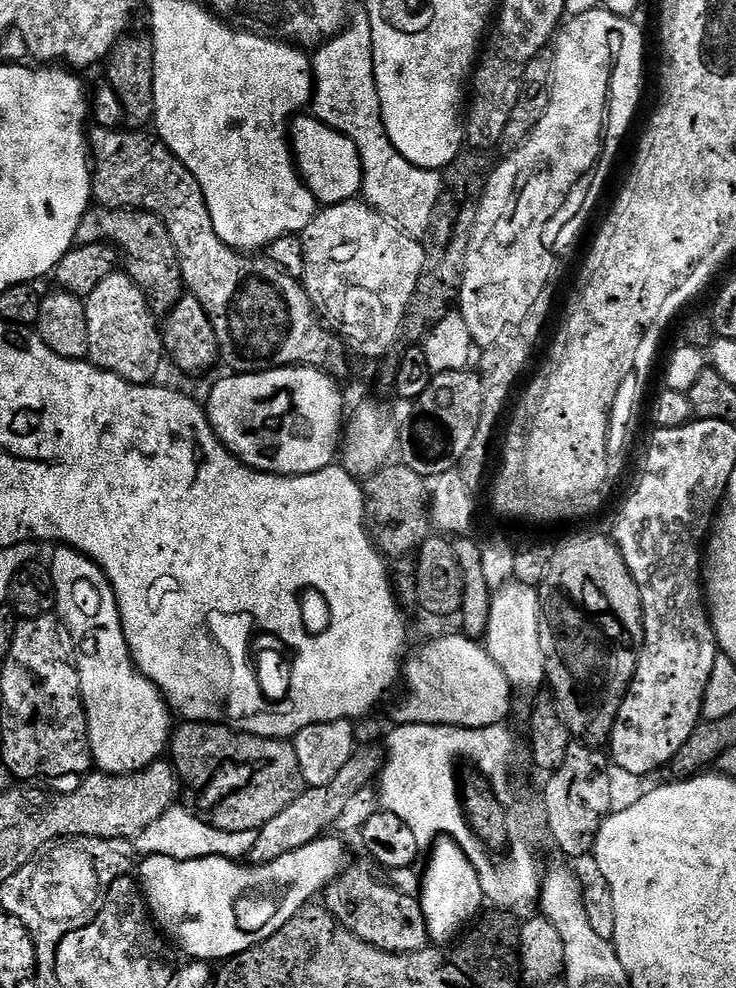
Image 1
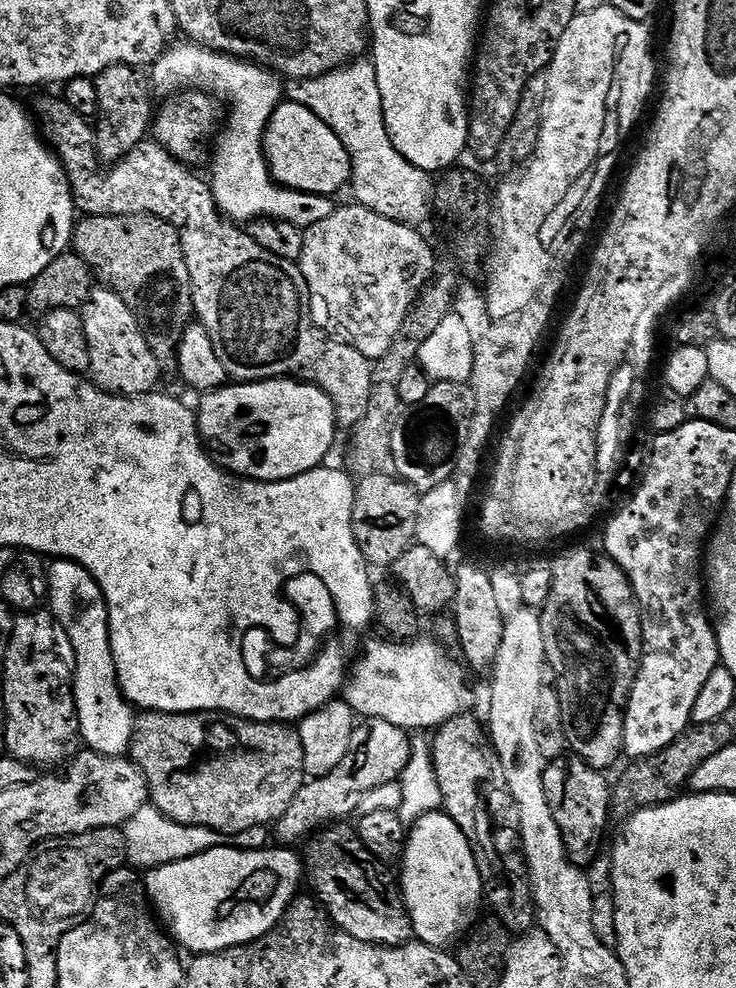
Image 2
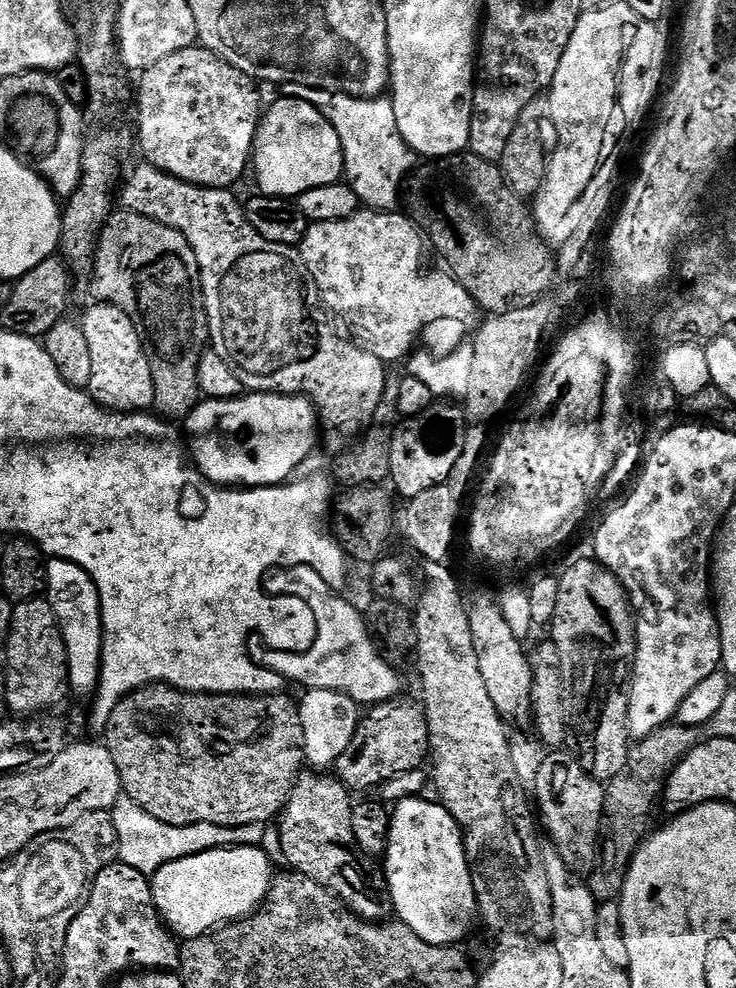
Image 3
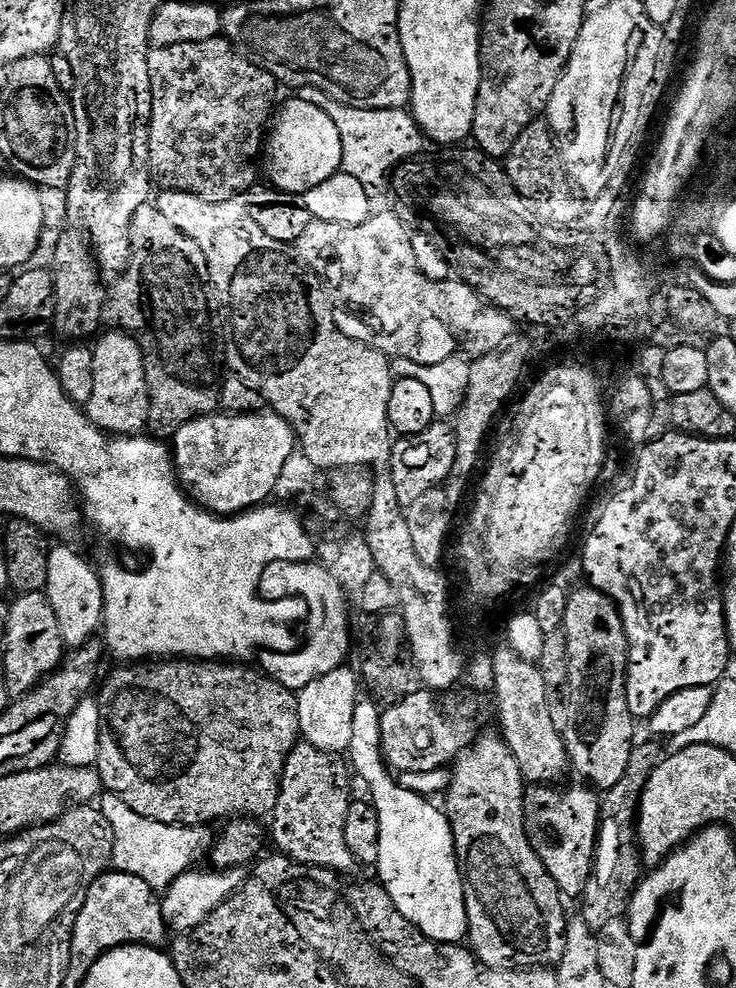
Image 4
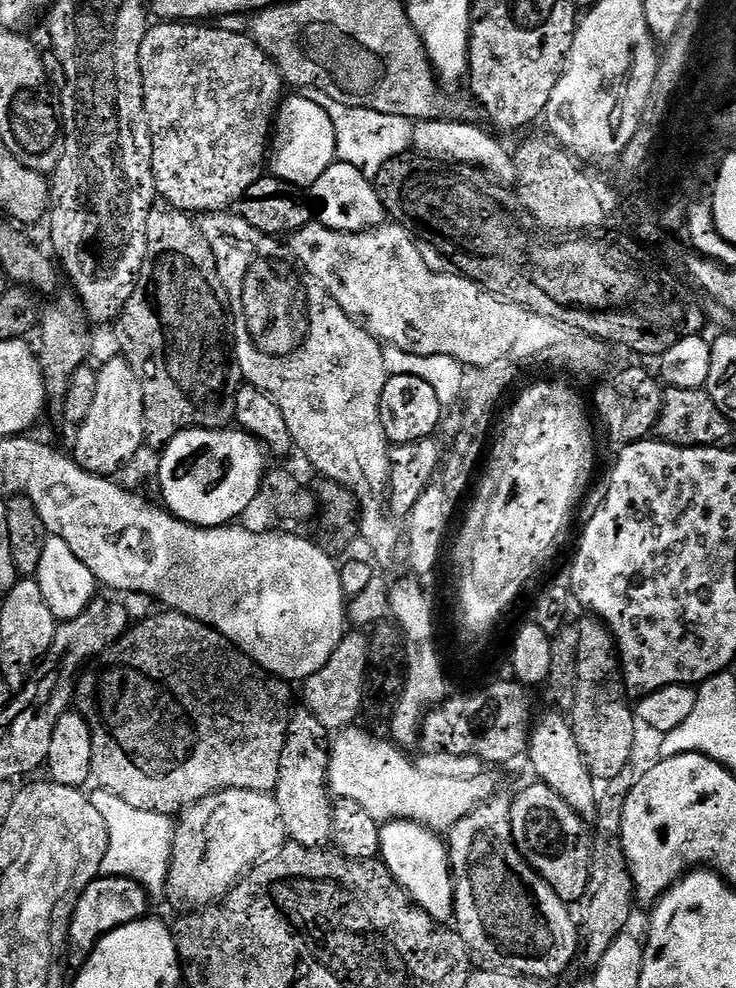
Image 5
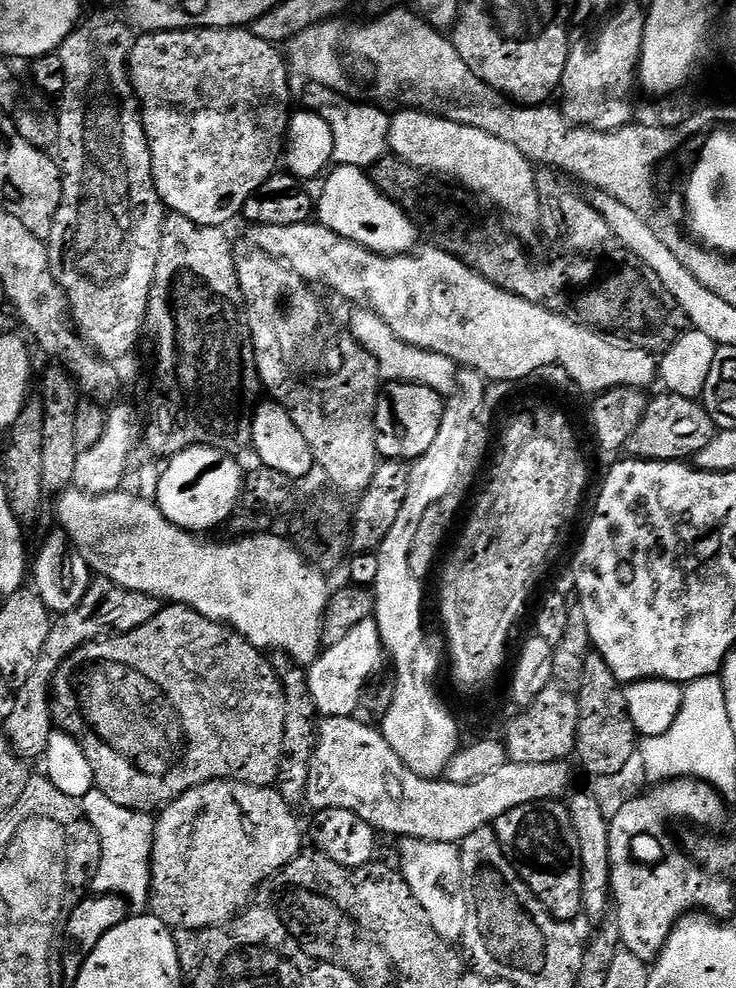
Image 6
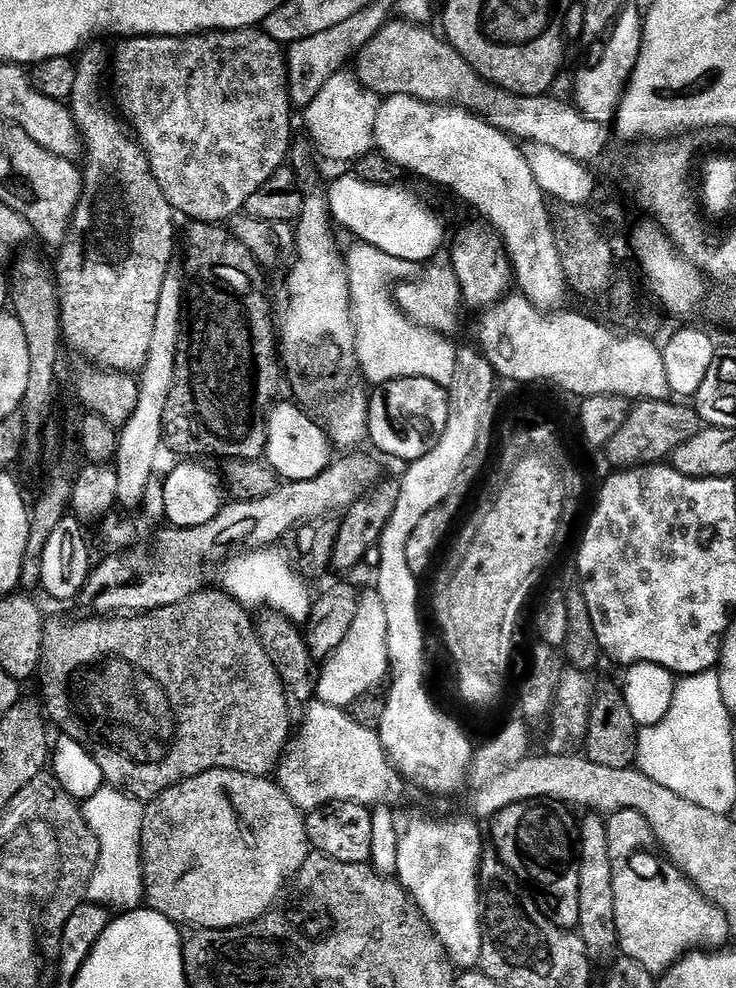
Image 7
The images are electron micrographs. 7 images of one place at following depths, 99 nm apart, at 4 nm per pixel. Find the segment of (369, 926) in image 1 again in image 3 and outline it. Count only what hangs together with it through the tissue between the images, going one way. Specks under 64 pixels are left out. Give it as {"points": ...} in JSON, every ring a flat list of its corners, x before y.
{"points":[[308,770,301,775,300,779,297,780,296,784,292,787,292,793,288,799,288,805,285,806,284,811,280,813,278,817,278,825,280,824,280,852,284,855,284,860,288,863,287,867,291,871,302,874,306,878,310,878,314,882,318,882,323,886,323,888,328,889,329,892,334,893,334,895,344,901,347,904,348,909,359,916,362,920,367,920,369,922,384,922,387,921,387,916,393,915,393,907,391,900,391,891,388,889,388,880,385,876,385,869,381,867,379,863,373,857,367,856,364,851,358,846,358,838,354,838,354,822,352,821,352,805,354,803,354,796,350,789,332,774,321,774,316,770]]}

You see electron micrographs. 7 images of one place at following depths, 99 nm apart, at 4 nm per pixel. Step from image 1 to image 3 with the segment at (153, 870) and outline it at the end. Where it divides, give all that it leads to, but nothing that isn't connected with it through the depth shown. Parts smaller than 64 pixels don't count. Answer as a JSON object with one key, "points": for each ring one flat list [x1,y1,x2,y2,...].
{"points":[[212,848,208,852,199,852,180,861,170,862,157,870,151,877,152,897,160,911,160,919,168,925,177,937,193,940,196,936,207,936,237,920,247,920,265,907,268,893,272,891,272,860,260,848]]}

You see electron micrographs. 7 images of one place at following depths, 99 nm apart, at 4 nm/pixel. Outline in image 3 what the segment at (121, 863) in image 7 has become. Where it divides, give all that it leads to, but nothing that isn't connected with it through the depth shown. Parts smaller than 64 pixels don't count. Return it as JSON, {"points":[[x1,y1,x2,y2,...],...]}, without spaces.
{"points":[[122,798,111,809,112,824,118,834,117,855,119,861,134,867,147,877,152,877,157,870,170,862,180,861,199,852,208,852,212,848,231,848,234,840,226,834,225,828,217,824,195,824,194,826,170,826,159,822,154,814,146,814,142,806,134,801]]}

